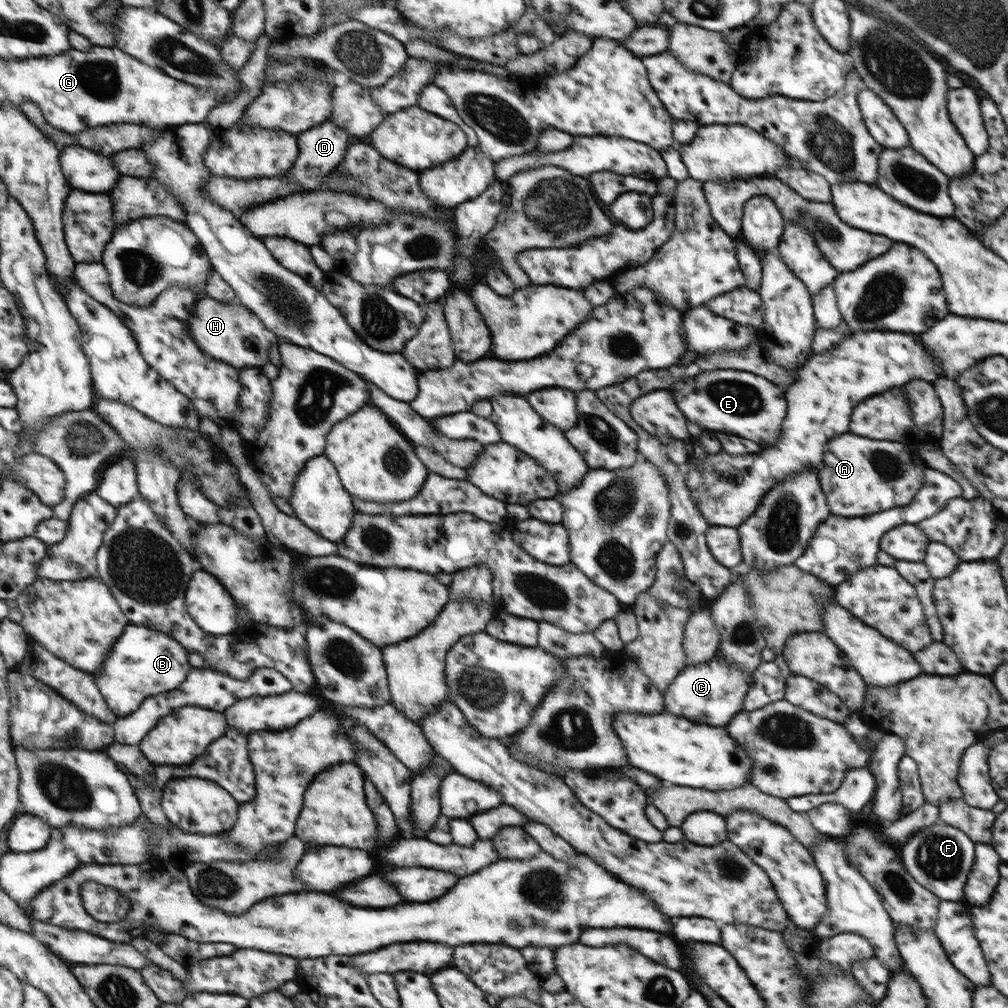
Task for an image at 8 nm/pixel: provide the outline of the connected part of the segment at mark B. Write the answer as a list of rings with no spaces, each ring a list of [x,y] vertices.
[[[130,624],[100,672],[96,673],[100,690],[112,711],[119,717],[134,715],[145,702],[155,696],[175,691],[183,686],[194,669],[190,652],[176,637],[158,627]]]

